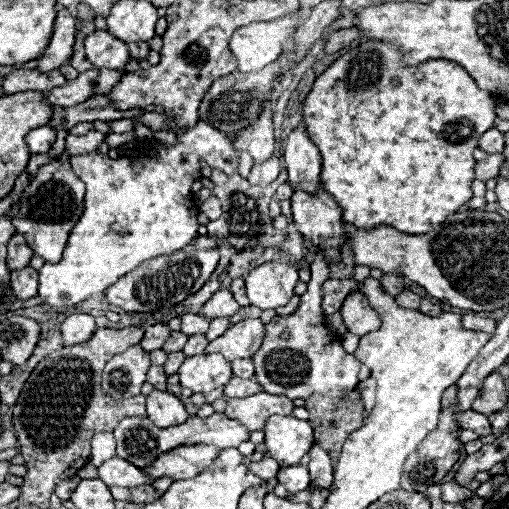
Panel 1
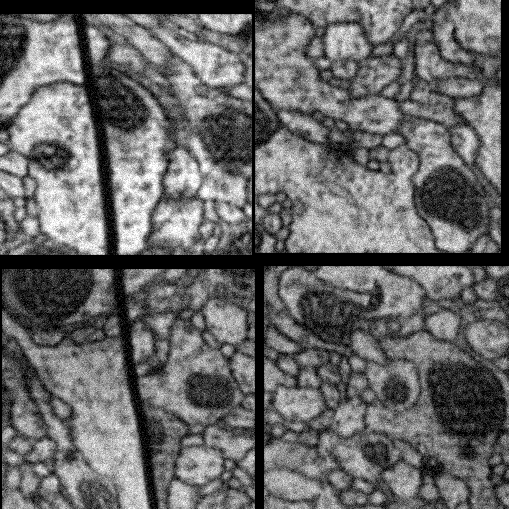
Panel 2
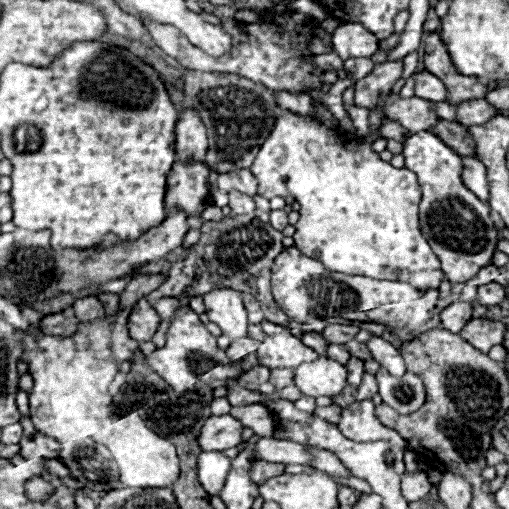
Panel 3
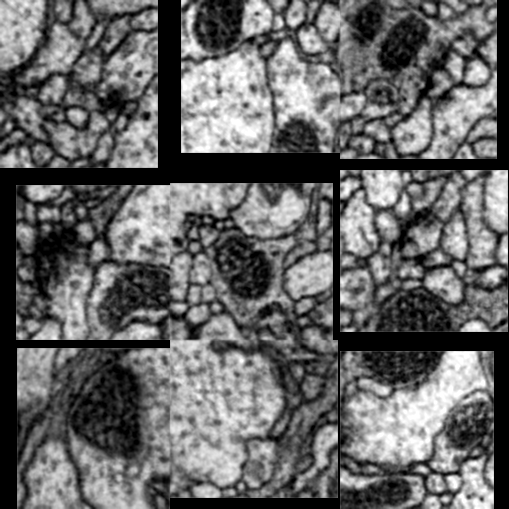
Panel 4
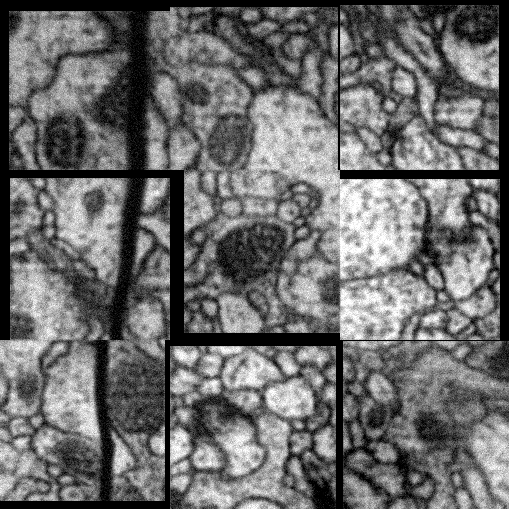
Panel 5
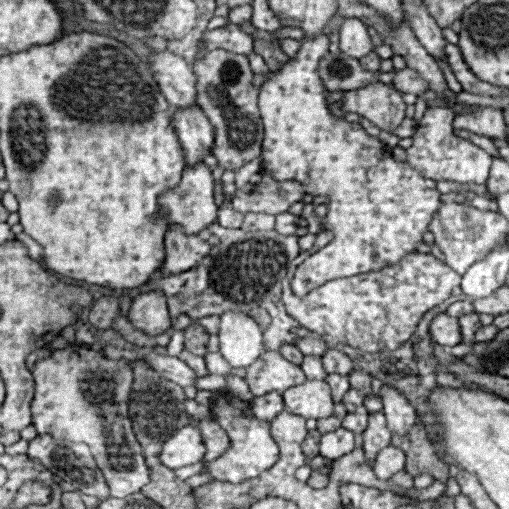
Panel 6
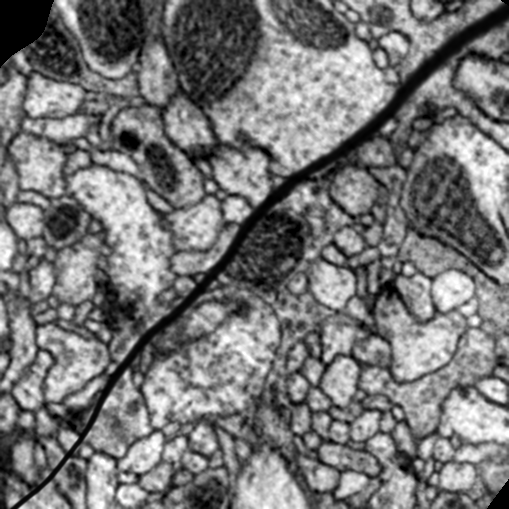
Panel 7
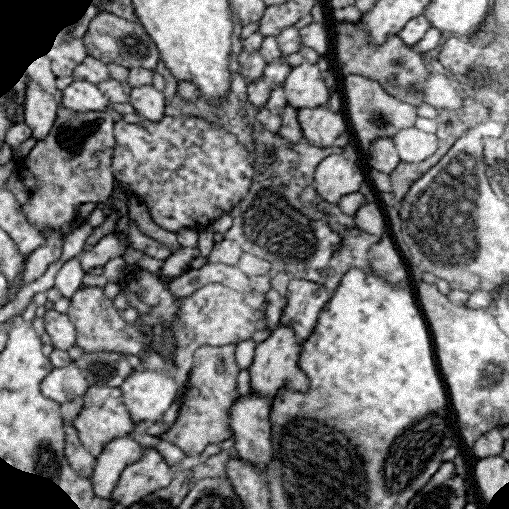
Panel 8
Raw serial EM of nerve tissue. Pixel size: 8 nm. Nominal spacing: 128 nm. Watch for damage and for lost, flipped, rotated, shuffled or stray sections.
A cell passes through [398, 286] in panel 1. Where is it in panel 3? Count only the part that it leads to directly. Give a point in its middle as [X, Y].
[111, 302]

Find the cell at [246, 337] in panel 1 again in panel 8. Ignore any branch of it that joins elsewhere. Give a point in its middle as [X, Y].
[324, 128]

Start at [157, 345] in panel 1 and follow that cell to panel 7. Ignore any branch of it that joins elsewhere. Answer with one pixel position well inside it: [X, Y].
[320, 478]

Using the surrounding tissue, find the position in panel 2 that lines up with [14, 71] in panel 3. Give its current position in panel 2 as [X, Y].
[32, 90]

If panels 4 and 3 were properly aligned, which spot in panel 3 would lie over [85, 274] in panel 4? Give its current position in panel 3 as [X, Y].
[254, 76]

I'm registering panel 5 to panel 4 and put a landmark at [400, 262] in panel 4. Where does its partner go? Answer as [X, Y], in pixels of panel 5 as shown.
[206, 404]

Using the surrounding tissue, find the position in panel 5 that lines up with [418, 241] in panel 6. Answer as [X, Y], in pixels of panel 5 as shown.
[397, 248]

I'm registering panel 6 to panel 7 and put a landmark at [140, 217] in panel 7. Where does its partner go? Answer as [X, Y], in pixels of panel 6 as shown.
[285, 126]

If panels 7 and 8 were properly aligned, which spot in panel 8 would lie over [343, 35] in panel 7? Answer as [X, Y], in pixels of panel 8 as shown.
[434, 431]

